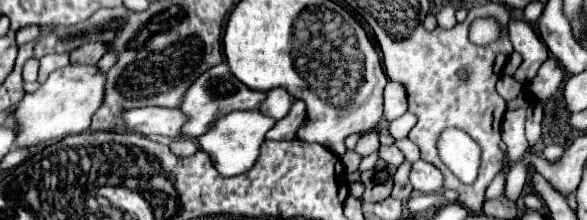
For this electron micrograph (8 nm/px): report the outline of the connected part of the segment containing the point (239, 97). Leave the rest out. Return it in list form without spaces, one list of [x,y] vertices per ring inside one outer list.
[[[219,64],[217,68],[209,68],[209,72],[201,74],[193,88],[189,88],[189,92],[185,94],[185,100],[181,104],[181,110],[189,116],[189,122],[185,124],[183,128],[183,134],[185,136],[191,136],[191,138],[199,138],[203,136],[205,132],[209,132],[209,128],[223,116],[227,116],[229,112],[235,112],[235,110],[253,110],[253,108],[259,108],[261,102],[265,100],[265,92],[255,92],[255,90],[249,90],[245,88],[245,84],[241,84],[225,64]]]

